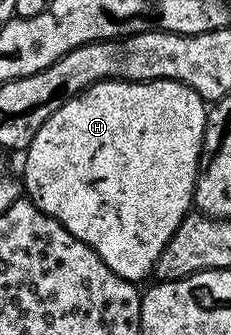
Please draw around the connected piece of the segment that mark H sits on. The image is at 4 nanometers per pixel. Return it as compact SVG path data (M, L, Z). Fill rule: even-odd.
M155 79L155 87L145 87L142 83L132 83L130 81L104 81L95 83L88 91L82 91L80 95L75 95L68 103L61 105L49 121L45 121L47 127L41 125L37 129L37 137L27 147L23 163L23 175L21 183L25 188L26 198L37 205L49 217L53 217L73 237L85 241L113 273L117 273L123 279L140 281L146 275L150 276L155 269L157 257L165 249L165 245L173 237L173 233L181 225L181 221L192 210L195 197L195 178L199 176L199 156L203 153L203 134L207 124L208 104L199 96L192 87L186 87L177 79Z

